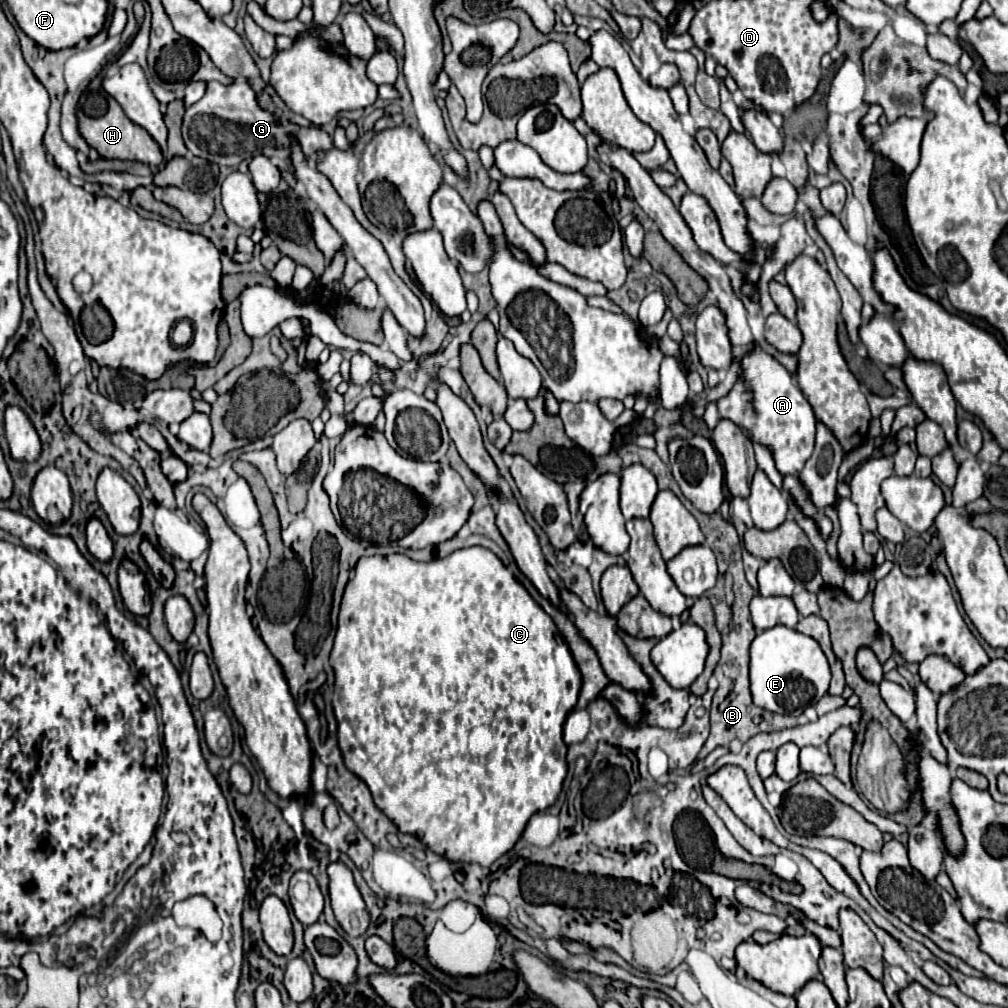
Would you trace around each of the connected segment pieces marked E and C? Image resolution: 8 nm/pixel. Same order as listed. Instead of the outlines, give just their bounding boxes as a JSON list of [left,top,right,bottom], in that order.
[[750,625,830,715],[330,547,582,865]]

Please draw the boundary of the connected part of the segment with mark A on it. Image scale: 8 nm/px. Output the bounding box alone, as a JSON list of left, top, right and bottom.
[718,341,816,475]

